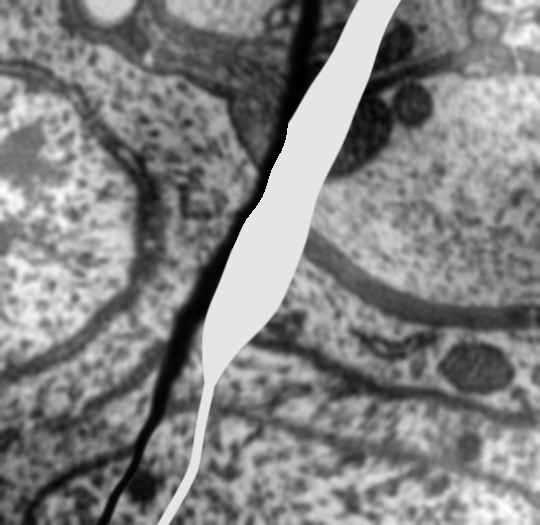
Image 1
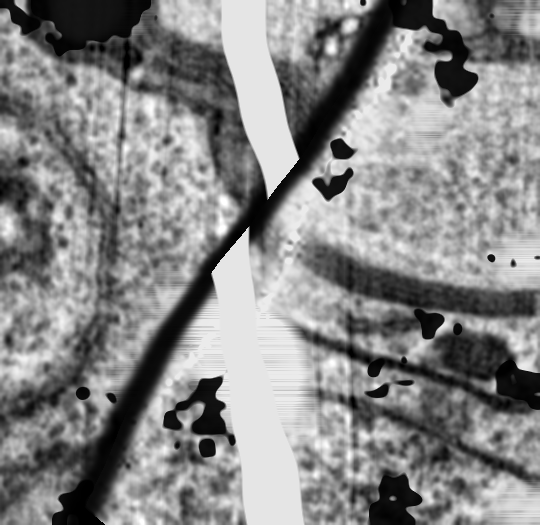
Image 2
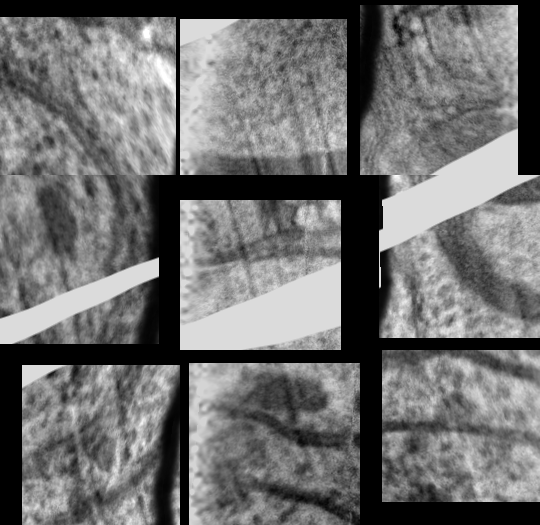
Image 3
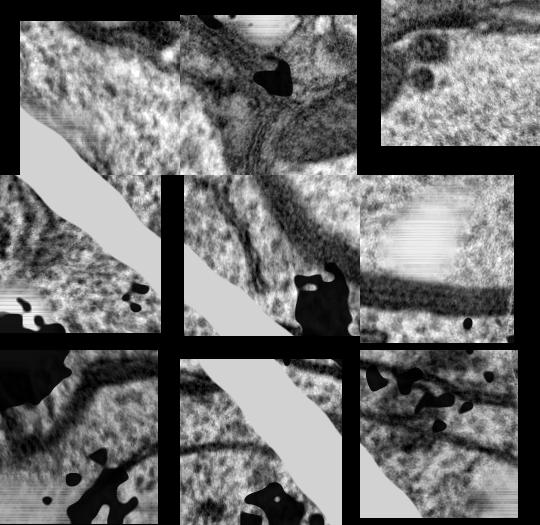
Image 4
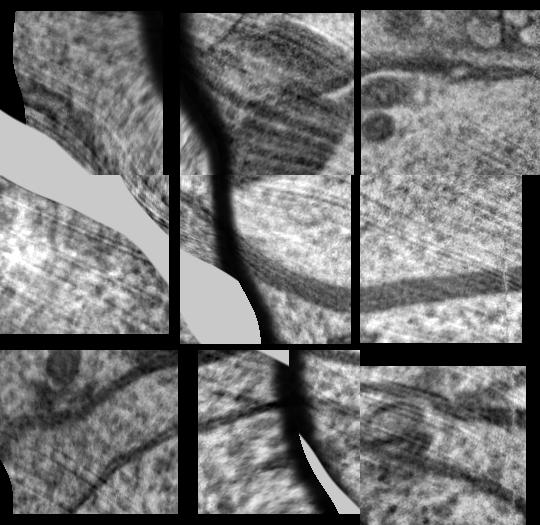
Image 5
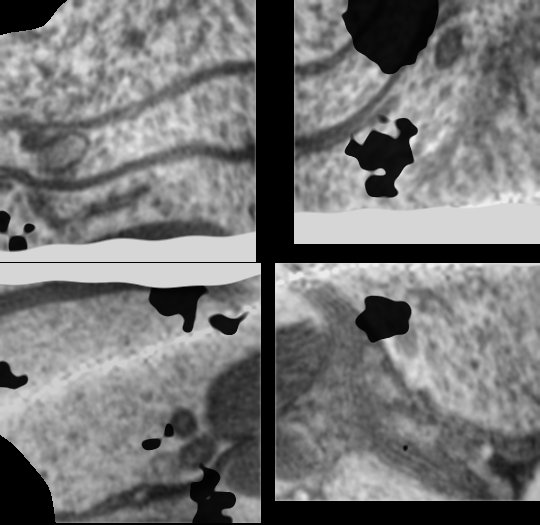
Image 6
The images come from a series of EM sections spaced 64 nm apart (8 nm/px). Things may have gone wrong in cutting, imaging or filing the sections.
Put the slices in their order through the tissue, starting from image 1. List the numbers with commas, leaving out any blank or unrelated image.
1, 2, 3, 4, 5, 6

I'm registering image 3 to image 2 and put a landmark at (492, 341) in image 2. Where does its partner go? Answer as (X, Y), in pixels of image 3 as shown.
(307, 380)

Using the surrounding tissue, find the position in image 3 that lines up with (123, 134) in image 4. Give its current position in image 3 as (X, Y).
(114, 126)

